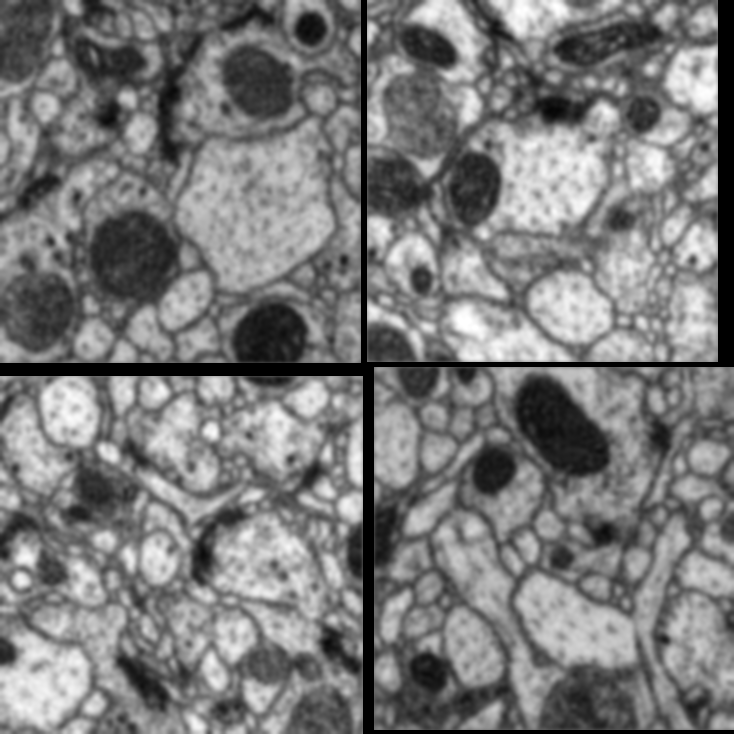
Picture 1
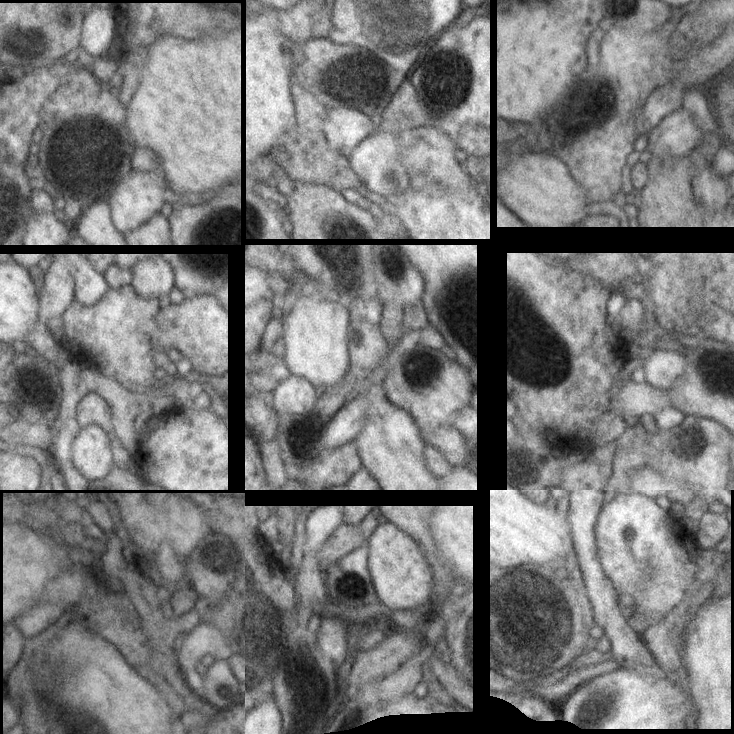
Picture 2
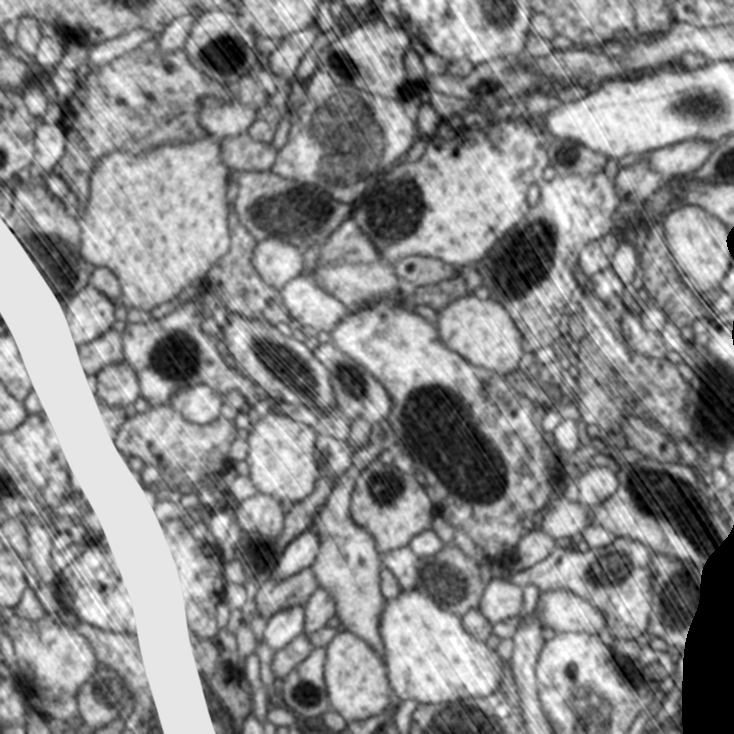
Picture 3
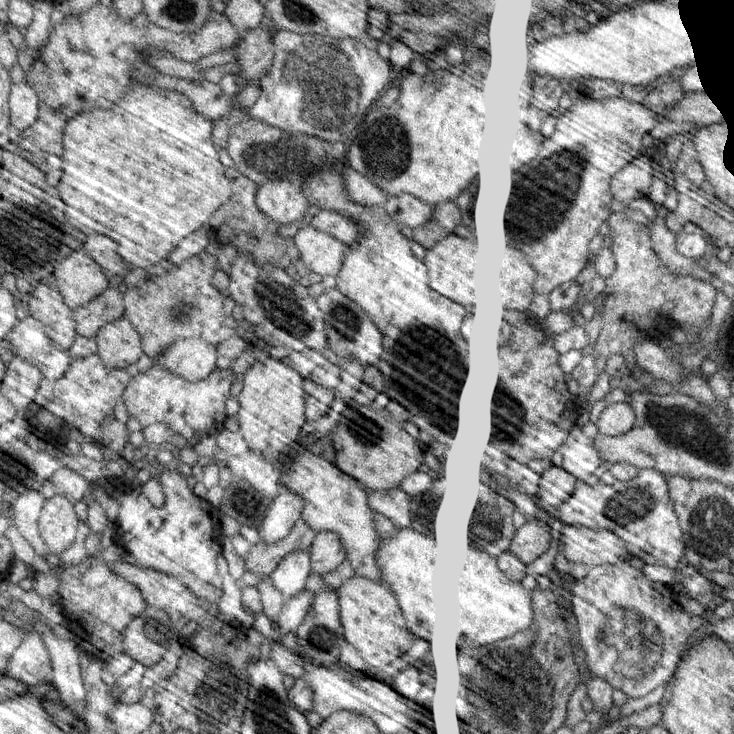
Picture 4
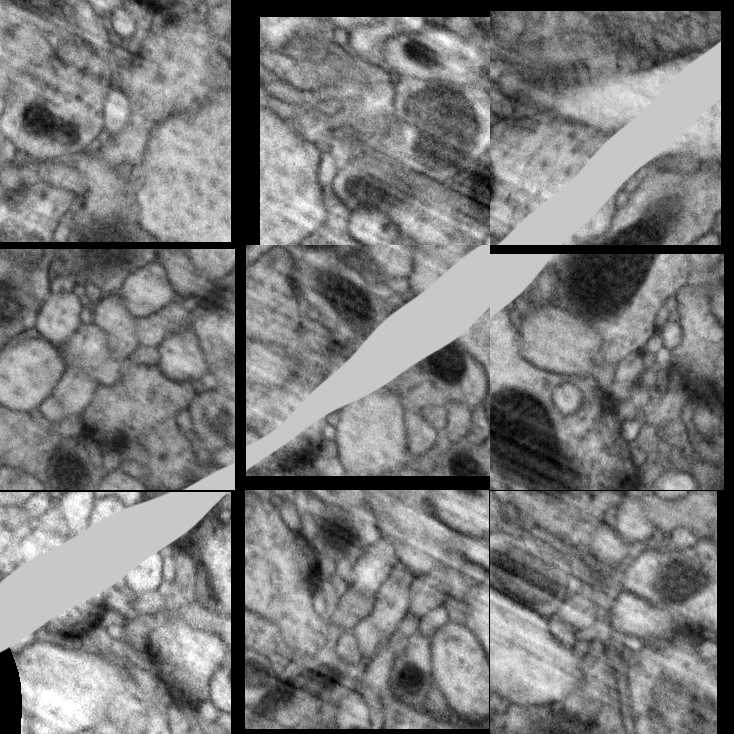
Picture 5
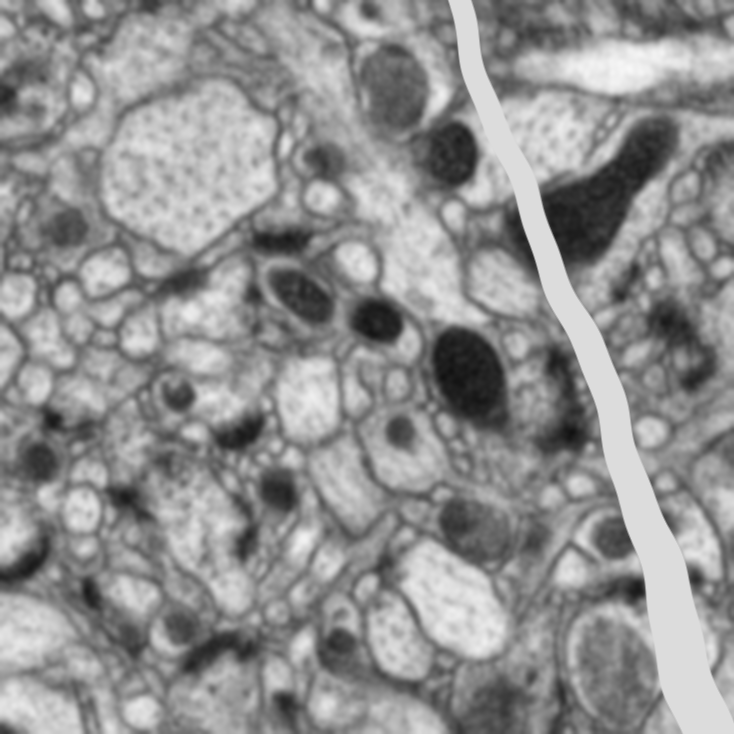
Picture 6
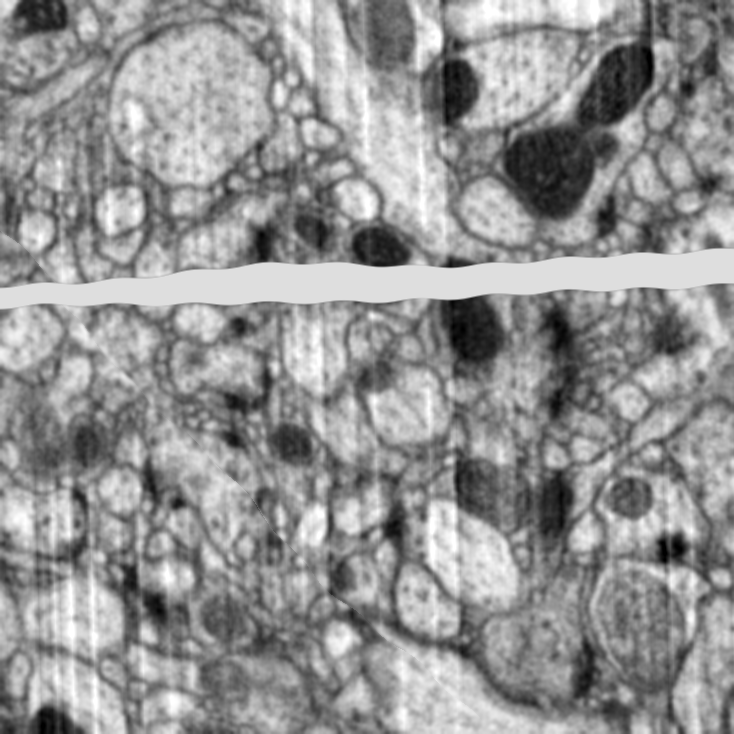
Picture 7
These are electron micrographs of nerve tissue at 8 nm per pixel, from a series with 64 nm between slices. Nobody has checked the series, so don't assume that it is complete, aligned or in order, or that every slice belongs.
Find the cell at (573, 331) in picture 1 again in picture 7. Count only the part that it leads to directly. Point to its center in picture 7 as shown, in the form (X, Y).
(486, 206)

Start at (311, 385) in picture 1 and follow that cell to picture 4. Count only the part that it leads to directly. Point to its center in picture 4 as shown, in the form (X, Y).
(194, 361)

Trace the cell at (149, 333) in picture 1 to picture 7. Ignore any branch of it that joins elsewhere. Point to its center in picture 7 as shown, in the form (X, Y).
(96, 270)

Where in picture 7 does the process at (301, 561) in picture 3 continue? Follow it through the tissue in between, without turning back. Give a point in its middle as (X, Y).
(305, 543)

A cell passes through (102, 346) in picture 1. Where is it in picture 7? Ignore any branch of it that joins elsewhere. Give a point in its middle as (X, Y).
(36, 231)

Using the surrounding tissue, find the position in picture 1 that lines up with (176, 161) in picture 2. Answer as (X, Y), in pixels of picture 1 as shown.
(221, 259)

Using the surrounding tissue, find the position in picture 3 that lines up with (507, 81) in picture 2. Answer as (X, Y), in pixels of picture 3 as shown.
(453, 226)

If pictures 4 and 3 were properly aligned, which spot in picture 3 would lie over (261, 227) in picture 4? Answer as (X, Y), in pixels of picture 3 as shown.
(249, 280)

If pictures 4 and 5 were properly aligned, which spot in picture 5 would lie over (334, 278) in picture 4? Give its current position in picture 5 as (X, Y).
(408, 280)

